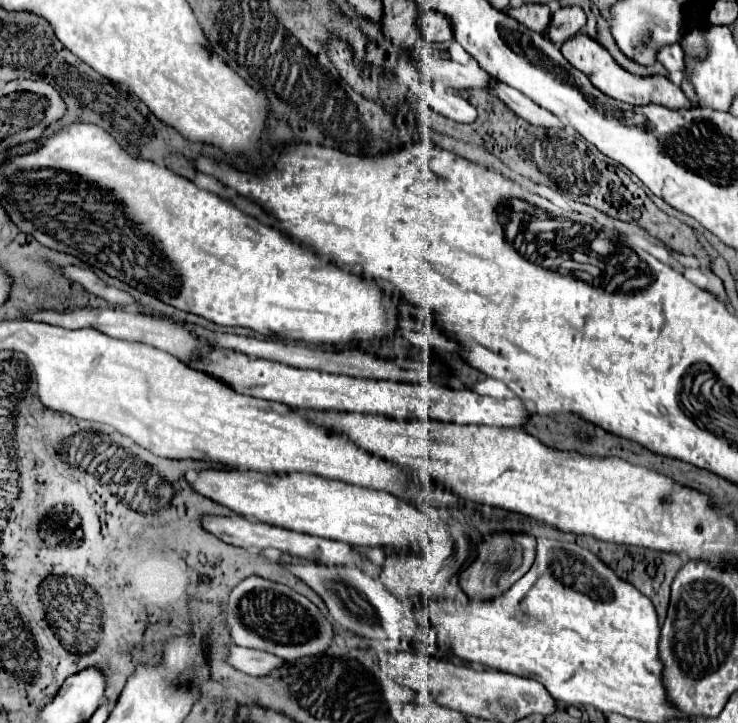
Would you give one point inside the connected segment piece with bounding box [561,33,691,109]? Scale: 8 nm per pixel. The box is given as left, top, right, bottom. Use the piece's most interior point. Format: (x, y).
(588, 56)

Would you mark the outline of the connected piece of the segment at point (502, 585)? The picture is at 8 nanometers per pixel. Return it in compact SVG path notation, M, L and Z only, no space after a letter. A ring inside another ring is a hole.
M501 531L501 533L493 533L491 537L485 537L483 543L477 547L477 557L459 575L459 585L465 591L465 595L469 595L471 599L495 597L495 595L507 591L531 567L533 557L535 557L535 537L531 533L527 533L527 531ZM505 567L517 567L517 569L509 573Z

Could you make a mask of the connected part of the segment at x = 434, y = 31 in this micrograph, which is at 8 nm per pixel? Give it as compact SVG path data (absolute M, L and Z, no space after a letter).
M423 13L423 17L419 17L419 31L421 31L421 37L429 45L453 39L449 21L445 17L441 17L439 13Z

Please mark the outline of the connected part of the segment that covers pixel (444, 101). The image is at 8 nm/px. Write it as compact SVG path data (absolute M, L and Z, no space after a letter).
M431 91L427 95L421 97L433 111L437 111L439 115L457 121L457 123L473 123L477 121L477 109L465 101L459 95L453 93L445 93L445 91Z

